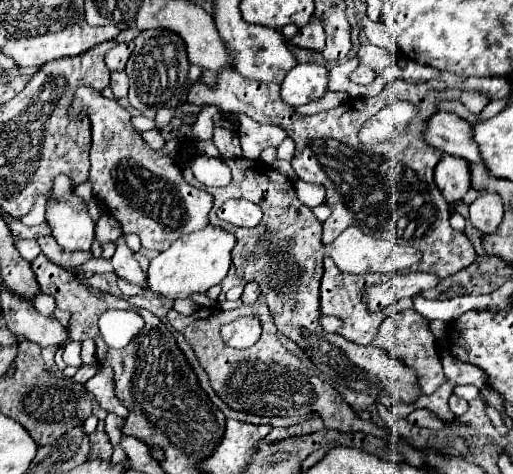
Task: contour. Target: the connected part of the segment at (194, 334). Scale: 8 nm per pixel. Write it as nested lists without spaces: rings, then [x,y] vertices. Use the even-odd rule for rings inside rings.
[[[259,297],[255,303],[241,305],[239,309],[233,311],[223,311],[219,307],[199,307],[191,315],[181,315],[177,311],[167,313],[169,323],[173,325],[175,331],[179,331],[191,349],[195,351],[197,361],[209,375],[209,383],[215,389],[215,393],[235,411],[245,411],[253,415],[269,415],[269,417],[307,417],[309,413],[319,413],[321,419],[325,421],[327,429],[337,429],[337,431],[363,431],[371,435],[379,435],[383,439],[389,437],[389,429],[377,427],[373,421],[363,421],[359,419],[353,409],[343,401],[341,393],[321,381],[313,369],[307,369],[301,359],[291,355],[281,341],[277,339],[277,327],[273,323],[273,317],[267,309],[267,303],[263,297]],[[241,315],[259,315],[263,333],[259,341],[249,347],[249,349],[231,349],[223,343],[219,331],[225,323],[241,317]]]

